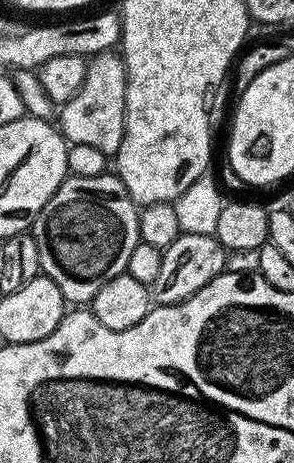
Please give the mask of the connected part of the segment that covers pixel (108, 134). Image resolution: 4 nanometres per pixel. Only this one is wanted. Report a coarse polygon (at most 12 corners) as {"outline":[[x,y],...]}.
{"outline":[[88,63],[59,110],[69,144],[113,156],[125,135],[125,63]]}

